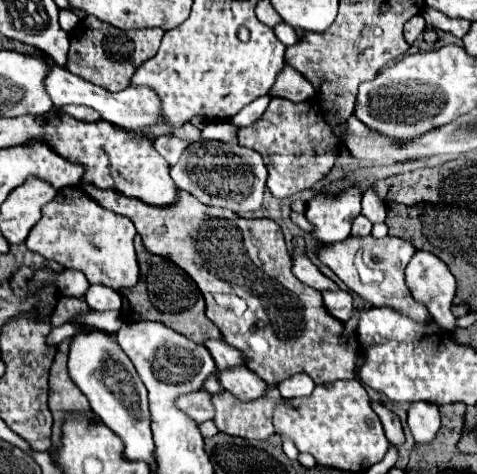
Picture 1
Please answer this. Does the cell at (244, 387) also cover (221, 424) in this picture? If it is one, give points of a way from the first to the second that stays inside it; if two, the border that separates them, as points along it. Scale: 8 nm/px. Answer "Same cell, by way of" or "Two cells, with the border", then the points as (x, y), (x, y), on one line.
Two cells, with the border (224, 390), (232, 393), (241, 401), (249, 402), (266, 396), (269, 385)

